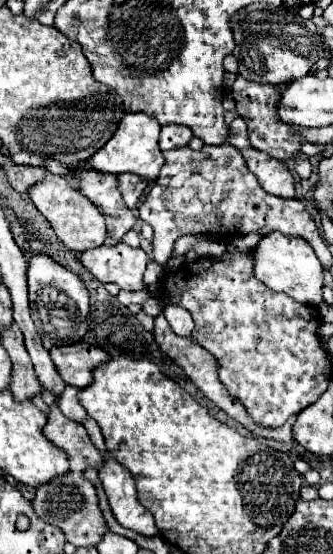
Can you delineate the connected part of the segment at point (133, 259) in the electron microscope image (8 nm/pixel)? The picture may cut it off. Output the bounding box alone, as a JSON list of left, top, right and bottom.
[79,244,149,290]

